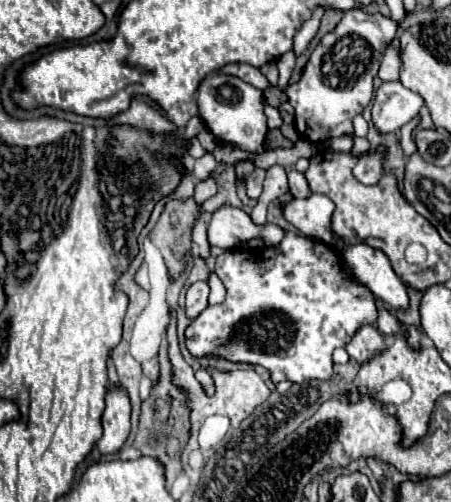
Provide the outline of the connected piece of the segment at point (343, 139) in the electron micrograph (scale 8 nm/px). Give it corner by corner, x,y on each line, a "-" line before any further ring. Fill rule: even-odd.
339,136
339,138
333,138
329,142
331,150
341,150
341,152
349,152
353,148
353,136

